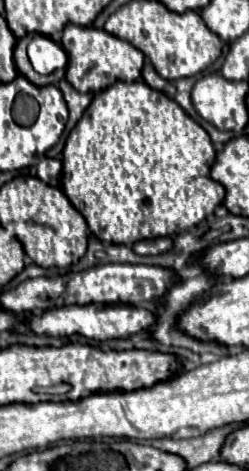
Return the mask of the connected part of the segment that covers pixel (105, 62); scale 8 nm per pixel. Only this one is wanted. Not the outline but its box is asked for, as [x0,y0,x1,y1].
[62,25,144,93]

